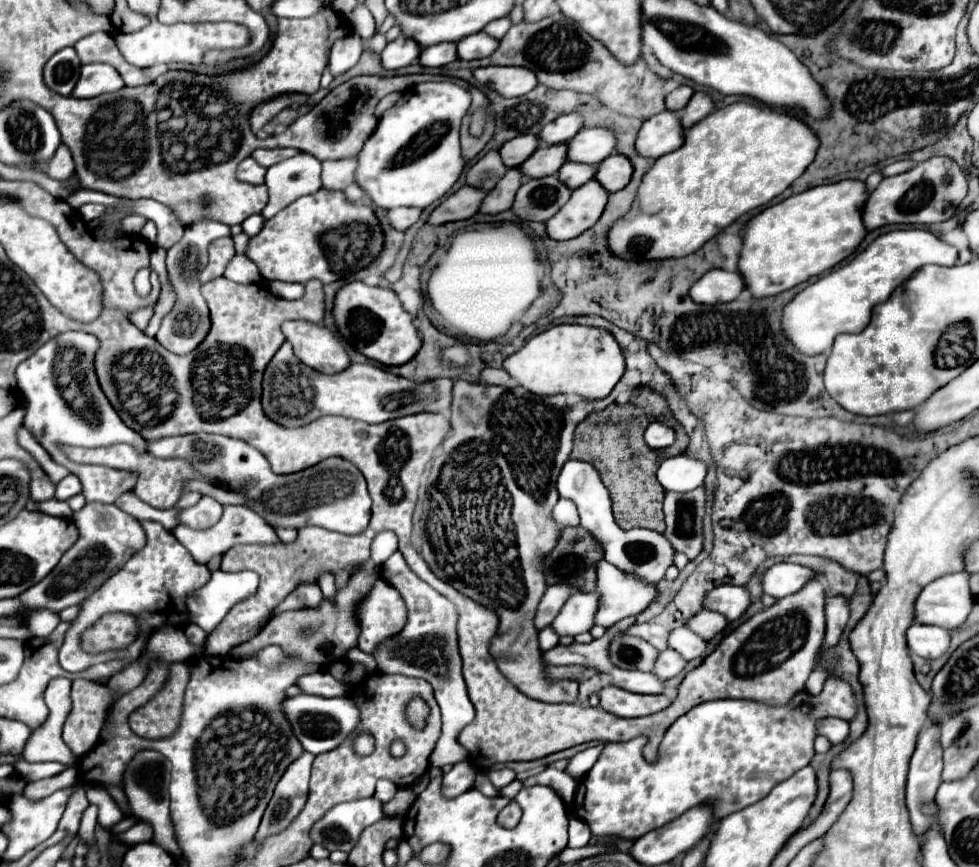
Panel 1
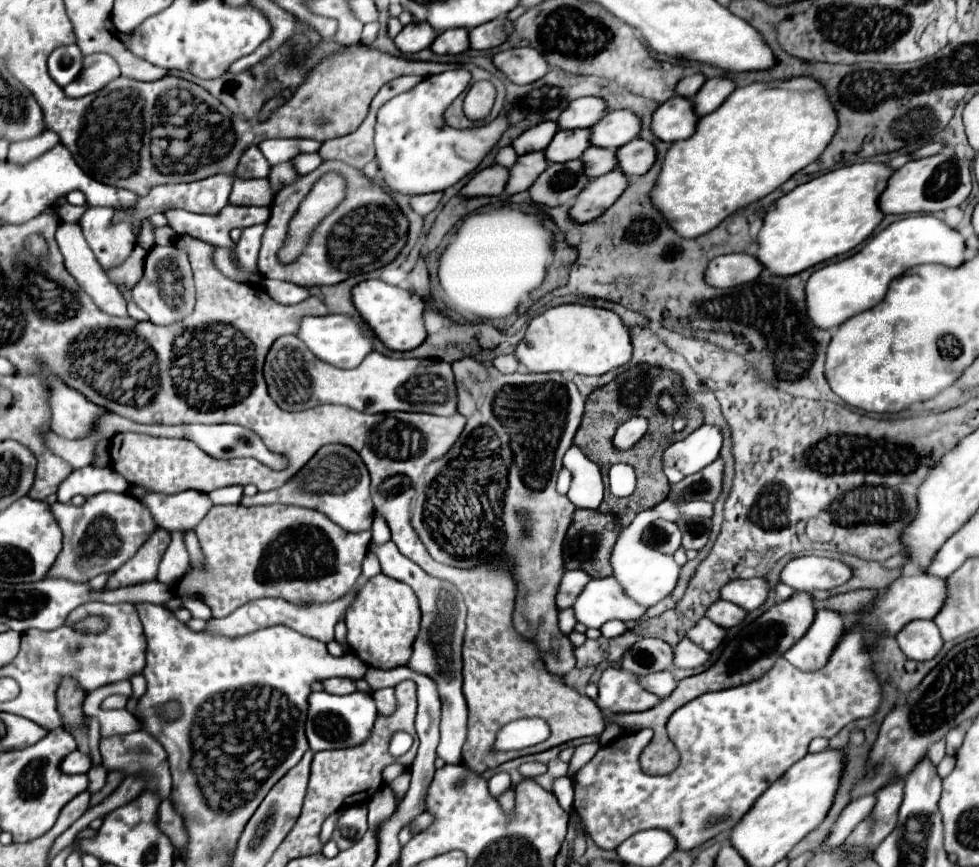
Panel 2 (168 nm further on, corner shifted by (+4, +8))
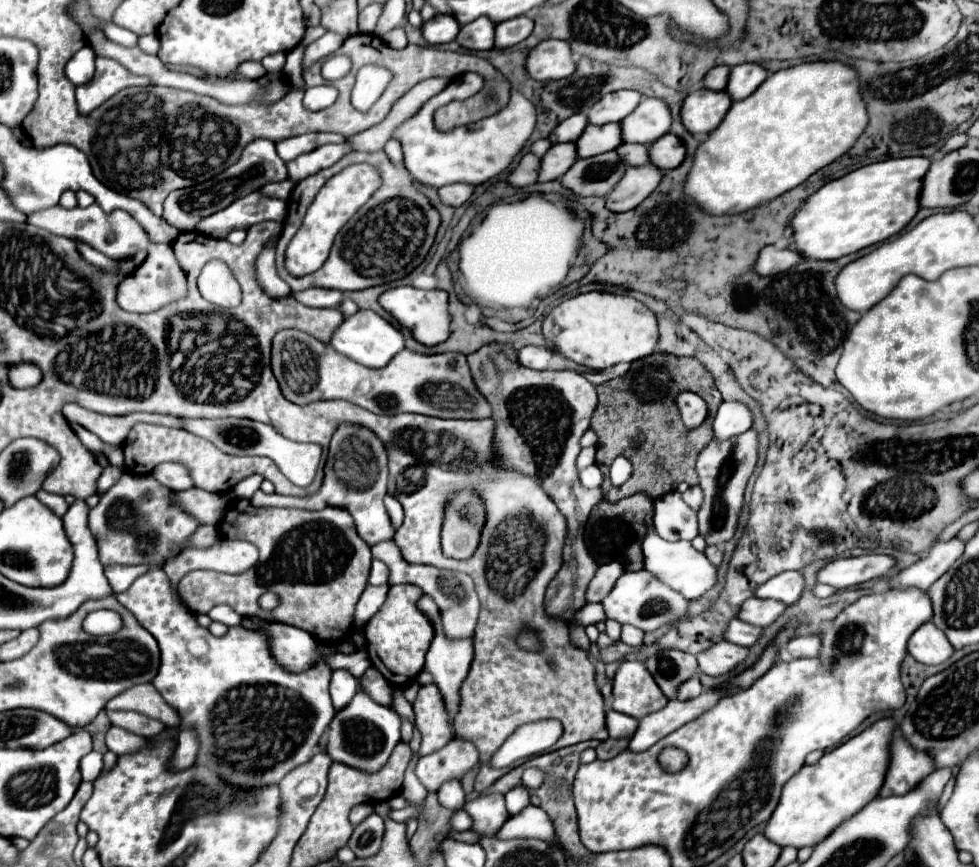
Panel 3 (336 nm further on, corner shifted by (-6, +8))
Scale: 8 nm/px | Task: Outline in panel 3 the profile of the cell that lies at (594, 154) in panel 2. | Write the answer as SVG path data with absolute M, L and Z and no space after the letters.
M624 143L624 145L616 147L616 153L620 153L620 157L624 157L624 161L628 161L630 167L638 167L638 165L648 163L648 147L646 145Z

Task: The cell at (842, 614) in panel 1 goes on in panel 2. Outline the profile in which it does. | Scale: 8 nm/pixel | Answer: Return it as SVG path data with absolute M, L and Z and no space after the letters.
M826 609L818 611L806 635L784 653L784 659L802 671L820 669L826 663L826 657L830 657L834 641L838 641L838 635L842 635L842 625L844 621L838 613Z

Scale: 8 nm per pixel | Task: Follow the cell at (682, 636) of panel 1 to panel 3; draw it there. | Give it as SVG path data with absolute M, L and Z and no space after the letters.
M732 619L726 633L724 633L724 641L730 641L730 643L736 643L736 645L744 645L744 647L750 647L752 643L756 643L756 639L760 637L762 633L762 627L756 627L756 625L748 625L740 619Z

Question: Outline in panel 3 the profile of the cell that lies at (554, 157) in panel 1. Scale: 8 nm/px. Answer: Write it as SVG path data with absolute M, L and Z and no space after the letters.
M608 123L608 125L588 125L584 133L576 141L576 155L578 159L594 157L606 151L612 151L620 145L622 141L618 139L618 123Z

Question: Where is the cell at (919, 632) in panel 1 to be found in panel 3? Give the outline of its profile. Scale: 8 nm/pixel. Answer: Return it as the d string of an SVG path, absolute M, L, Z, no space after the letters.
M928 621L912 633L908 653L924 665L940 665L954 653L954 647L948 643L948 637L942 633L942 629L936 629L936 625Z

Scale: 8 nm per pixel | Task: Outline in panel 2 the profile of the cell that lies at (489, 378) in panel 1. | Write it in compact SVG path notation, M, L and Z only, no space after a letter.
M508 353L508 355L500 355L492 361L492 365L502 371L502 373L516 373L520 369L520 361L516 359L514 353Z

